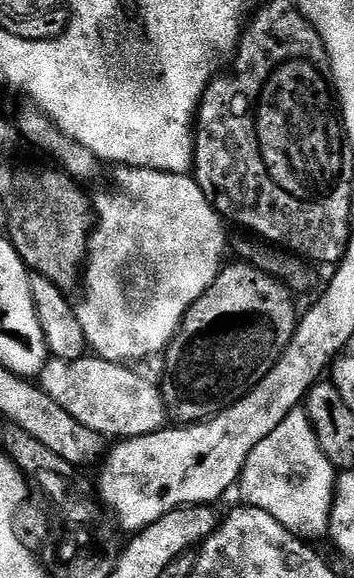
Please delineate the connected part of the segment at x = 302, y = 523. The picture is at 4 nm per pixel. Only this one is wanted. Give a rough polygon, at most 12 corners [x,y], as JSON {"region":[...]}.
{"region":[[305,411],[248,454],[240,489],[299,538],[330,527],[336,469]]}

